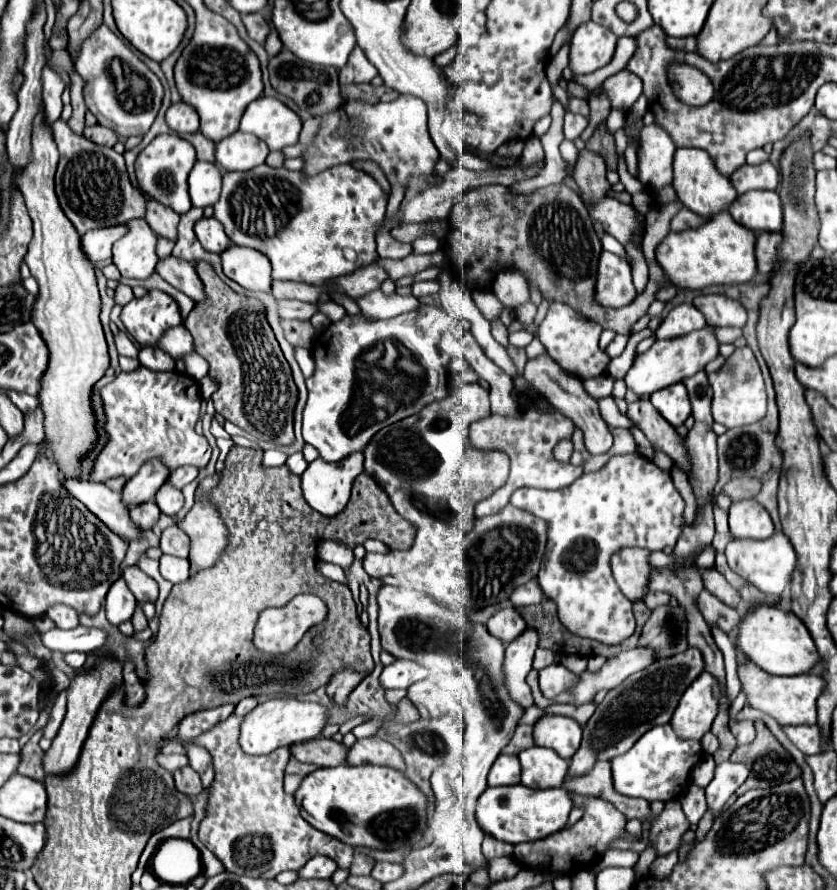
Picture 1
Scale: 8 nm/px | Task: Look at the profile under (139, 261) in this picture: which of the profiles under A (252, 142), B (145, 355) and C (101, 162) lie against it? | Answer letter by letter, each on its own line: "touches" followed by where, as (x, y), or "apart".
A: apart
B: apart
C: touches (135, 218)

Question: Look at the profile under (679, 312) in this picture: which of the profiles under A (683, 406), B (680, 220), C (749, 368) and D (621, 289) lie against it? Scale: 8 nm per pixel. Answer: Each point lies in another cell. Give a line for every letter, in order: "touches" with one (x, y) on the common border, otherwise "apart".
A: apart
B: apart
C: apart
D: apart

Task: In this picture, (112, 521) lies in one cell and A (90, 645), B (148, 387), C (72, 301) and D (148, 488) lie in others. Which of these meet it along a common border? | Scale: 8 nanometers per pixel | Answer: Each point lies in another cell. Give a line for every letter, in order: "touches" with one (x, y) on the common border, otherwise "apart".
A: apart
B: touches (96, 481)
C: touches (69, 477)
D: touches (123, 502)

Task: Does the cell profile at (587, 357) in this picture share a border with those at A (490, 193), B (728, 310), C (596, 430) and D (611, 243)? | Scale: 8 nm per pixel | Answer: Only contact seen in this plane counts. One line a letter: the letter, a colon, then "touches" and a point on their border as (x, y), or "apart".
A: touches (579, 313)
B: apart
C: touches (557, 363)
D: apart

